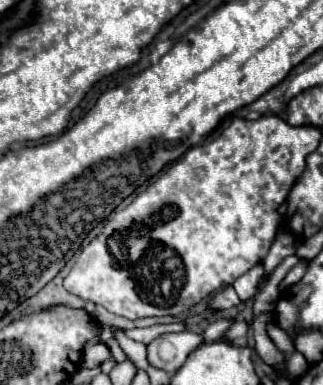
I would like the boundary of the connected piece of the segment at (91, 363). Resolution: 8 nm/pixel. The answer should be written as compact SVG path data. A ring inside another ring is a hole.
M99 341L99 343L95 343L95 345L89 345L89 347L83 351L81 367L87 367L87 369L99 367L99 365L103 365L103 359L109 359L109 357L111 357L109 345L107 345L105 341Z

